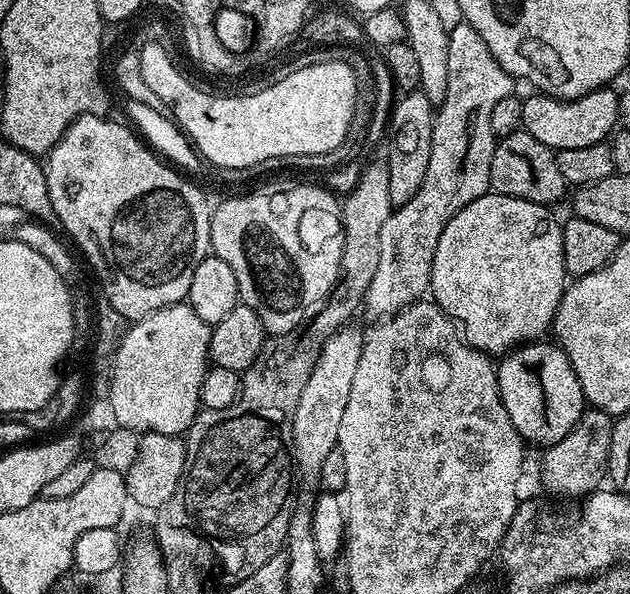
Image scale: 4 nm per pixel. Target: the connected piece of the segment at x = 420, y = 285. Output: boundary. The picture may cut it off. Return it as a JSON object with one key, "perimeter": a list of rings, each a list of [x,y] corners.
{"perimeter":[[[462,20],[449,30],[447,44],[447,96],[435,110],[433,123],[433,147],[431,148],[431,164],[427,164],[427,176],[423,176],[423,184],[419,192],[407,204],[396,207],[390,214],[387,224],[383,224],[381,243],[379,244],[379,268],[375,272],[375,280],[371,280],[371,288],[365,293],[364,309],[377,316],[392,316],[411,302],[418,301],[421,293],[429,290],[431,264],[435,260],[435,248],[439,244],[439,236],[443,236],[443,228],[447,228],[447,220],[455,216],[471,200],[479,200],[479,196],[490,193],[489,177],[491,176],[491,156],[495,145],[495,135],[491,128],[491,112],[495,104],[509,94],[514,93],[515,79],[491,56],[491,48],[483,42],[483,36],[471,28],[471,24]]]}

